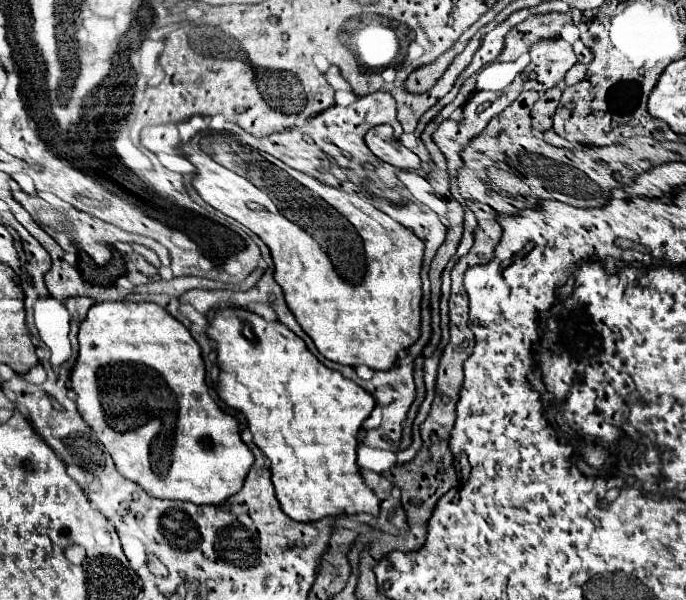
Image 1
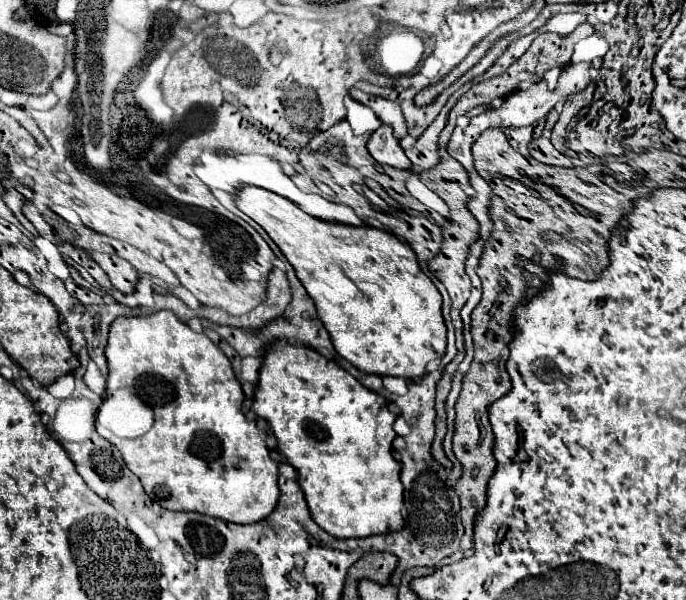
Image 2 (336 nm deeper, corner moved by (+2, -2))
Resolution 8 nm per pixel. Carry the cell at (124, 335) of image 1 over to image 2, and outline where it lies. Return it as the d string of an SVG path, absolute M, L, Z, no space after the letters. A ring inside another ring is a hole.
M159 310L147 316L123 316L117 318L111 328L109 328L109 338L107 338L107 346L105 346L105 358L107 358L107 392L111 390L119 390L125 386L131 386L137 390L137 394L155 408L155 426L151 432L139 436L139 438L119 438L119 436L103 436L107 438L113 446L117 446L117 450L121 452L127 468L141 480L145 492L149 494L149 498L153 498L159 506L167 508L167 510L183 510L183 512L199 512L199 514L207 514L213 518L221 518L227 522L235 522L235 524L253 524L257 520L267 518L273 508L277 506L278 488L278 464L269 456L269 448L265 444L267 432L261 430L255 422L247 424L245 414L241 412L241 402L243 402L243 390L239 380L233 374L231 362L229 358L205 336L205 334L197 334L193 332L185 322L181 322L177 316L173 316L167 310Z

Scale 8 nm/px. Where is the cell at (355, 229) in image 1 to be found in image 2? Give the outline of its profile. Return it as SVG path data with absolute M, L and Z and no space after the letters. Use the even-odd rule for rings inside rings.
M241 186L235 198L237 208L253 218L269 238L279 246L283 256L295 268L297 278L315 302L319 320L331 336L339 356L349 360L357 370L377 376L417 378L425 374L427 362L445 354L445 322L441 316L441 294L419 268L417 254L409 244L387 230L373 226L347 226L325 222L303 212L295 202L257 186Z

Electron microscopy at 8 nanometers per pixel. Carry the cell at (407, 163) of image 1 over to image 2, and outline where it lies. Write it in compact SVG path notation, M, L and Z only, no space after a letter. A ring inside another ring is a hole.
M381 124L369 136L367 150L379 164L389 164L389 166L401 168L401 170L411 168L411 160L405 156L403 148L399 146L399 140L393 136L393 128L389 124Z

